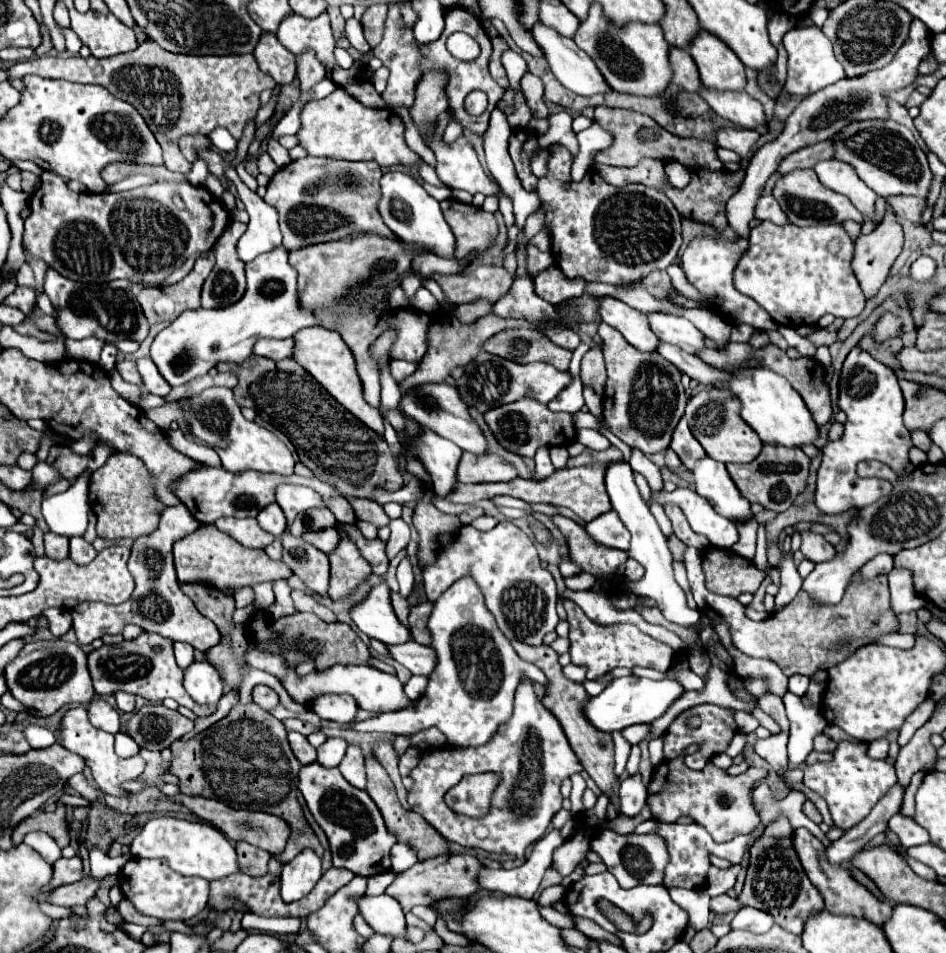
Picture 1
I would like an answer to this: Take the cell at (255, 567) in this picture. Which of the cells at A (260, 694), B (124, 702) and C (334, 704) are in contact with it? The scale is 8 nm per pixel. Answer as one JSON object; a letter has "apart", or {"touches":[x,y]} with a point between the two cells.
{"A":"apart","B":"apart","C":"apart"}

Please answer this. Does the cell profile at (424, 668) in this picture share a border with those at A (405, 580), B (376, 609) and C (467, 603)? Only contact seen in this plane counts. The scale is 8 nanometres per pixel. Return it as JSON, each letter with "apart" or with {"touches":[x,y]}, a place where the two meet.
{"A":"apart","B":{"touches":[400,643]},"C":{"touches":[437,659]}}

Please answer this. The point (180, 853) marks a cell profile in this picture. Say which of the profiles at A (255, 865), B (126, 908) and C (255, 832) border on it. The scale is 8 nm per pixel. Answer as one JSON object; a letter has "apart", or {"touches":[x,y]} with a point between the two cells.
{"A":{"touches":[237,856]},"B":"apart","C":{"touches":[225,834]}}

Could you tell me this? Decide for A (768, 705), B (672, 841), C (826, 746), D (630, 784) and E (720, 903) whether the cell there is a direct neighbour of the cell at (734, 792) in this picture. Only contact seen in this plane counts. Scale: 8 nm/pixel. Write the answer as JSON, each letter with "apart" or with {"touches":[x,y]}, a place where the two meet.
{"A":"apart","B":{"touches":[720,842]},"C":"apart","D":{"touches":[647,794]},"E":"apart"}

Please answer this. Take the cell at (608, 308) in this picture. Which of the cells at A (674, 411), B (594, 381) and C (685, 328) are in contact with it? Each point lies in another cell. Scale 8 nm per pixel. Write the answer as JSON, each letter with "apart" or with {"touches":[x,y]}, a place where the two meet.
{"A":{"touches":[627,340]},"B":"apart","C":{"touches":[651,329]}}

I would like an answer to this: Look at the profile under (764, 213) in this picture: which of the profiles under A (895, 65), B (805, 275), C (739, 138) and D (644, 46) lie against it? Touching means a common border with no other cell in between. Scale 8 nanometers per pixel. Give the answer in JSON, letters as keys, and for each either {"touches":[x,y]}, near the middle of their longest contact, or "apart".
{"A":{"touches":[755,206]},"B":{"touches":[773,222]},"C":"apart","D":"apart"}

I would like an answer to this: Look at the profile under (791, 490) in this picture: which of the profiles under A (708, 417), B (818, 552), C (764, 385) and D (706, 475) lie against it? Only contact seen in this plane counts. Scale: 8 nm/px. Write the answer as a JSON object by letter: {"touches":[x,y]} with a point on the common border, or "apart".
{"A":{"touches":[746,462]},"B":"apart","C":{"touches":[781,445]},"D":{"touches":[735,485]}}

